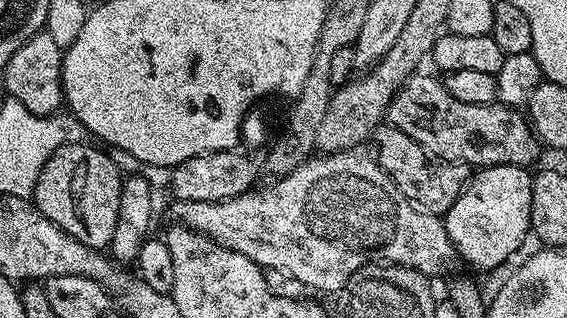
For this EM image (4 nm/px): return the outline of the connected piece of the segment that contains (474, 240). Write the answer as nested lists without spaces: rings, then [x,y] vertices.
[[[489,165],[478,170],[470,178],[463,194],[449,207],[443,217],[443,226],[447,229],[456,254],[465,257],[477,269],[495,269],[503,265],[523,245],[523,240],[531,233],[531,190],[532,174],[521,165]]]

